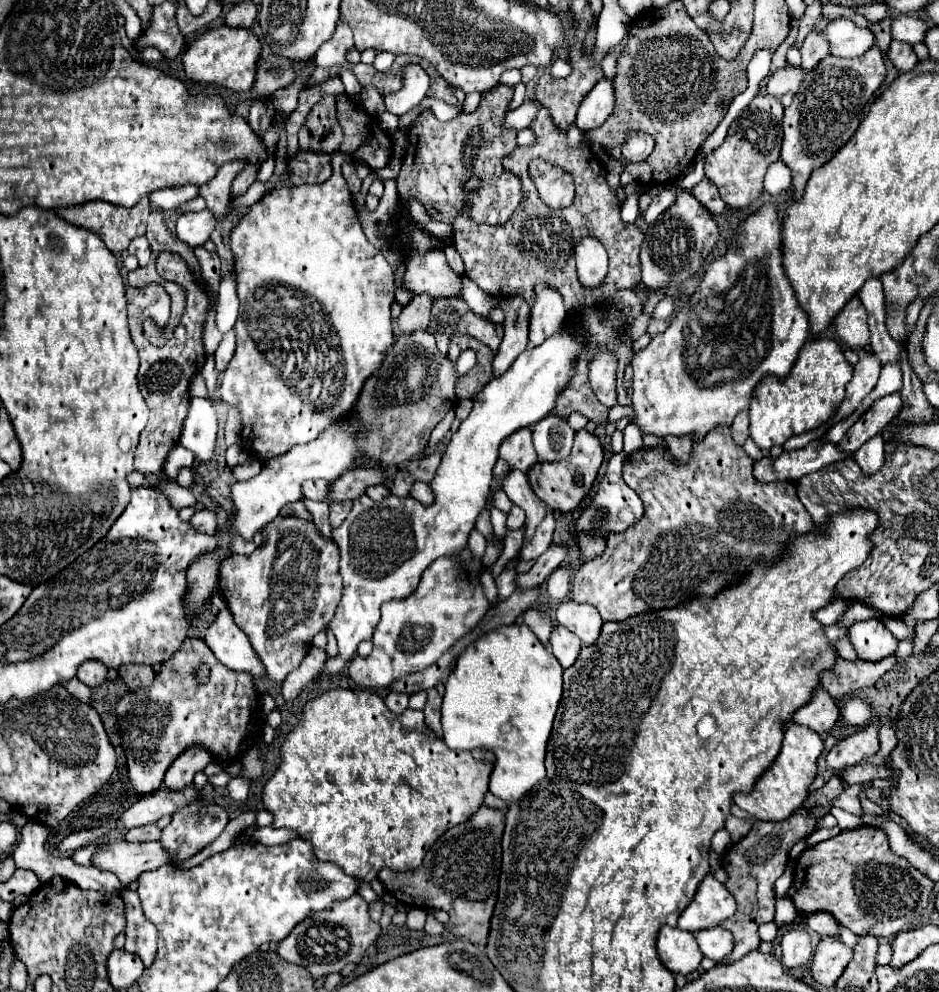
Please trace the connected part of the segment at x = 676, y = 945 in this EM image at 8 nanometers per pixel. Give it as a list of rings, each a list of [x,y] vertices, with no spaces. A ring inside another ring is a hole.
[[[664,926],[658,934],[656,948],[658,948],[660,962],[674,974],[686,976],[686,974],[698,970],[698,966],[700,966],[702,952],[698,950],[694,934],[690,934],[686,930]]]

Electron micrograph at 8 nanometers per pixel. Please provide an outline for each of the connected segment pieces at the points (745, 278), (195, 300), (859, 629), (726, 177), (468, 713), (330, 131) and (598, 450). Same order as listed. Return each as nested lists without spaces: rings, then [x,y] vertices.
[[[774,202],[764,204],[750,214],[736,228],[728,252],[708,266],[688,306],[680,310],[666,332],[654,336],[652,342],[634,356],[632,422],[642,434],[692,436],[700,442],[712,428],[730,427],[736,414],[750,406],[754,388],[766,376],[782,378],[790,372],[802,344],[808,340],[808,316],[798,306],[792,286],[782,270],[778,214]]]
[[[162,252],[160,258],[156,260],[156,268],[158,268],[158,274],[164,280],[176,282],[178,286],[184,288],[186,308],[182,312],[182,322],[174,330],[174,336],[162,348],[156,348],[142,334],[142,322],[144,322],[142,292],[166,292],[166,290],[156,282],[152,282],[144,288],[126,288],[130,334],[134,338],[134,344],[136,344],[138,352],[140,352],[140,372],[138,372],[138,382],[140,384],[138,386],[140,386],[140,392],[142,392],[142,396],[144,396],[148,408],[150,408],[150,420],[148,420],[148,426],[140,434],[140,442],[138,442],[136,456],[134,456],[134,470],[142,472],[144,476],[162,472],[168,452],[174,446],[178,446],[182,422],[186,418],[186,410],[188,410],[188,404],[190,404],[190,392],[188,392],[190,380],[196,372],[202,370],[204,360],[206,360],[206,352],[204,352],[204,346],[202,346],[202,330],[204,330],[206,316],[212,310],[212,296],[210,296],[208,288],[198,284],[198,278],[194,276],[194,272],[188,268],[188,264],[178,254]]]
[[[876,618],[854,622],[848,628],[848,638],[856,650],[860,660],[882,660],[896,652],[898,640],[884,628],[884,624]]]
[[[756,96],[734,120],[726,140],[718,150],[706,156],[706,178],[716,184],[720,198],[730,208],[744,208],[758,200],[764,192],[764,174],[772,162],[780,158],[782,144],[782,104],[770,96]]]
[[[512,624],[496,628],[468,646],[448,676],[446,694],[442,698],[444,742],[451,750],[490,750],[496,756],[490,776],[490,792],[506,802],[522,798],[538,780],[546,776],[546,742],[562,698],[562,672],[564,668],[560,662],[548,652],[544,644],[538,642],[538,638],[534,638],[526,624]]]
[[[322,96],[320,102],[314,104],[314,108],[310,110],[310,114],[306,116],[306,122],[302,124],[300,130],[300,146],[306,150],[314,150],[314,152],[336,152],[342,144],[342,128],[336,120],[336,98],[334,96]]]
[[[586,430],[576,432],[574,436],[574,448],[570,452],[570,456],[566,460],[560,462],[538,462],[530,472],[528,472],[528,480],[530,486],[534,490],[534,494],[546,502],[552,510],[556,512],[572,512],[582,498],[588,494],[588,490],[592,488],[596,476],[598,476],[598,468],[604,460],[604,450],[598,442],[598,438]]]

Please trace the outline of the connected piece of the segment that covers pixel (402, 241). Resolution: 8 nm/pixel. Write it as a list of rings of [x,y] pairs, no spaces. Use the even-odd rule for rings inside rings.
[[[498,86],[494,92],[482,98],[480,106],[474,112],[460,112],[450,122],[440,122],[432,110],[422,110],[408,128],[408,148],[402,160],[402,170],[396,178],[400,210],[392,218],[396,220],[394,240],[406,252],[426,252],[442,248],[440,240],[424,230],[422,224],[410,216],[410,198],[418,200],[432,220],[454,222],[460,210],[468,208],[470,220],[494,226],[506,224],[510,220],[510,214],[522,202],[520,178],[504,170],[502,166],[502,158],[516,148],[516,130],[504,126],[504,118],[512,102],[512,92],[514,90],[510,86]],[[470,178],[480,178],[480,188],[466,192],[464,184]]]

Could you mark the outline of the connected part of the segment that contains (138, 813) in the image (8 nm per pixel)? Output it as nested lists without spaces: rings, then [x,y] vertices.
[[[164,786],[158,788],[154,794],[142,796],[136,804],[132,804],[118,820],[124,828],[136,828],[150,822],[156,822],[162,816],[172,816],[176,810],[180,810],[184,804],[198,800],[198,792],[188,790],[166,790]]]

